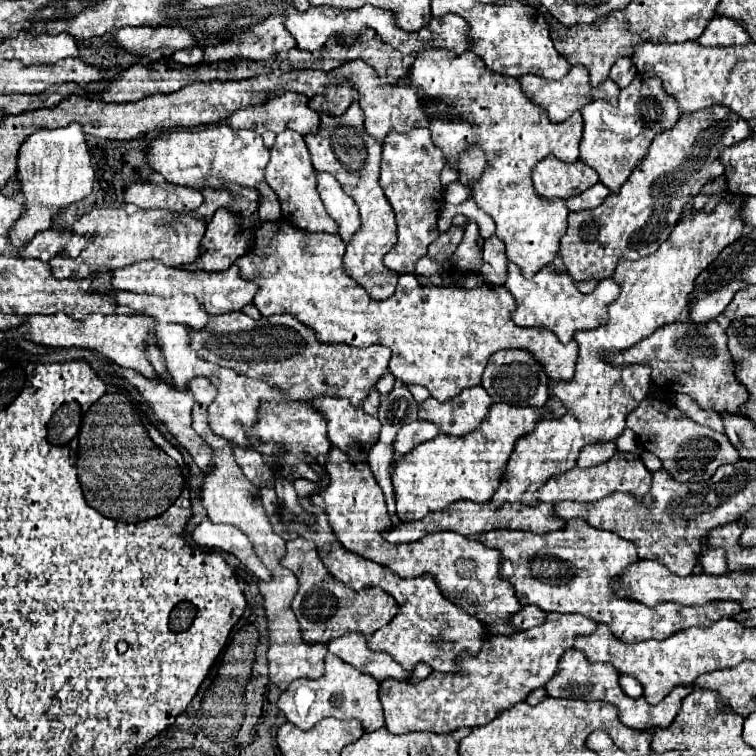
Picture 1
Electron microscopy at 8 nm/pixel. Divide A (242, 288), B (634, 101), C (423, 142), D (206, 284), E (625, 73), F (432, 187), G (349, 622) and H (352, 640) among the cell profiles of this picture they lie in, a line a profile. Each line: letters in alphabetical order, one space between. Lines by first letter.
A D
B
C F
E
G
H

